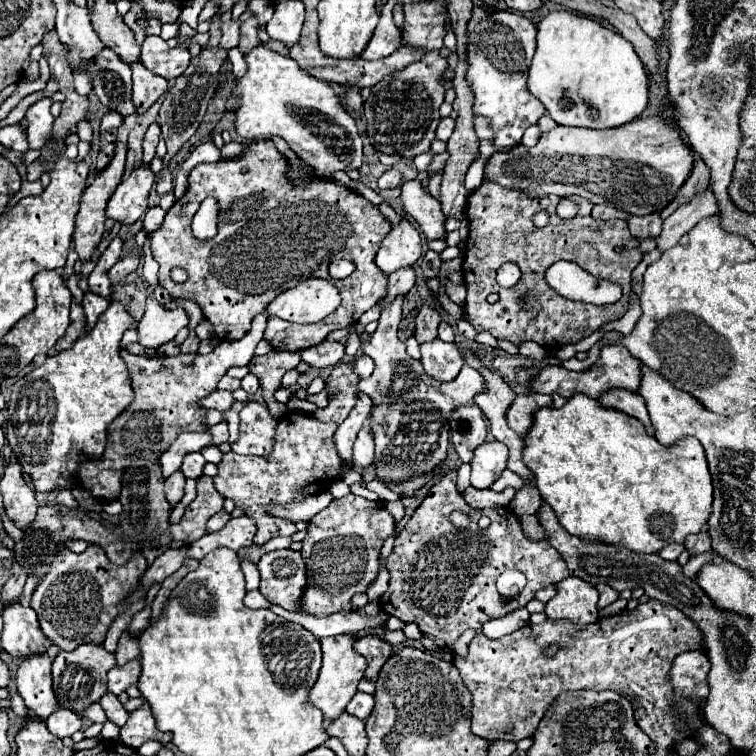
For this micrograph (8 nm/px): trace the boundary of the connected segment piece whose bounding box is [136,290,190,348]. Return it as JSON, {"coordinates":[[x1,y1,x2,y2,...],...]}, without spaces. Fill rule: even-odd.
{"coordinates":[[150,290,146,300,146,312,136,328,138,344,142,344,144,348,158,348,174,340,178,330,186,328,188,324,190,324,190,316,182,308,174,308,174,310,164,308]]}

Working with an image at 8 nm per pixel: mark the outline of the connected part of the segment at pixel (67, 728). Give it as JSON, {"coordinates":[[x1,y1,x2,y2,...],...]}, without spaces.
{"coordinates":[[60,708,58,712,54,712,52,716,46,718,46,726,48,726,48,730,50,730,54,736,66,738,66,736,72,736,76,730,80,730,82,720,80,720,78,714]]}

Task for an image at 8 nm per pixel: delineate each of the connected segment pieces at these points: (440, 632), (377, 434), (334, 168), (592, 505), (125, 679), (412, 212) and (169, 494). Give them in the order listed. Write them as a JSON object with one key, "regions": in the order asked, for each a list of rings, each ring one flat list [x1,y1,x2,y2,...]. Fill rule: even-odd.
{"regions":[[[456,470,444,472,410,516,394,542,386,566,390,570,390,586,380,598,382,610,402,622,416,622,422,634,436,638,448,648,466,630,480,630,484,622,526,606,538,590,568,576,566,562,550,542,530,540,518,516,508,508,476,510,468,506,464,496,456,490],[454,508,462,508,472,516,472,524,466,530,458,530,450,524,448,516],[482,516,492,520,486,532,478,530,476,524],[504,570,520,570,528,580,526,588,516,598,504,598,496,590,496,578]],[[398,296,380,314,378,328,370,342,364,346,376,370,370,378,358,382,358,390,366,392,372,402,372,434,376,444,376,456,372,468,378,468,378,480,410,480,410,476,420,476,434,470,448,456,448,416,458,404,474,402,474,394,486,388,484,378,476,368,462,366,460,374,450,382,434,380,426,376,422,362,412,360,406,354,404,342,398,340,402,296]],[[268,44,254,46,248,54,244,54,244,60,248,64,246,74,240,80,232,82,232,96,238,100,238,108,234,110,236,116,234,130,238,132,238,136,246,140,260,140,270,136,284,138,288,146,306,164,314,168,316,176,322,176,322,172,338,172,362,166,362,138,358,134,356,122,342,108,340,98,326,82,320,82,318,78,310,76,306,70,300,70,292,58,282,56,280,52,272,50]],[[574,394,562,408,540,408,532,414,532,426,524,436,524,456,522,462,532,470,536,478,536,488,546,504,552,506,552,510,558,516,558,522,574,536,582,536,586,540,604,540,608,544,620,544,634,552,658,552,660,548,672,544,672,542,684,542,688,534,698,534,710,516,712,510,712,478,708,472,704,448,696,438,682,438,678,444,662,446,654,436,648,436,644,432,644,426,634,420,632,416,618,412,616,408,606,408,598,400,586,396,586,394]],[[132,660,128,662,124,668,112,668,108,672,108,692,112,694,122,694,124,690,128,690,132,684,138,682,140,676,140,660]],[[406,180,402,184,400,202,404,214,412,216,428,240,436,240,444,232,444,214,440,202,422,186,420,180]],[[178,470,178,472,174,472,174,476,166,478,166,498,168,498,170,506,180,502,180,498,184,496,184,482,186,482,186,478,182,476,182,470]]]}

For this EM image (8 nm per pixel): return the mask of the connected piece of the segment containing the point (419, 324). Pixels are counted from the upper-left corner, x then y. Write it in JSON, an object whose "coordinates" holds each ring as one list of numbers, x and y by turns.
{"coordinates":[[422,304,418,316,416,316,416,340,422,342,430,342,436,338,438,332,438,322,440,322,440,310,438,308,430,308,428,304]]}

